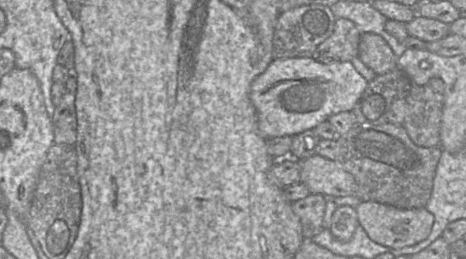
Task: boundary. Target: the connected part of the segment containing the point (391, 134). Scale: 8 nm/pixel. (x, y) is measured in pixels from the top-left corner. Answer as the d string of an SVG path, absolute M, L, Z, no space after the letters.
M355 122L344 135L337 135L337 161L349 172L357 183L356 196L361 201L376 201L401 209L415 209L425 207L433 187L433 180L438 161L442 155L442 148L423 147L416 145L408 136L402 125L385 122L378 125Z

